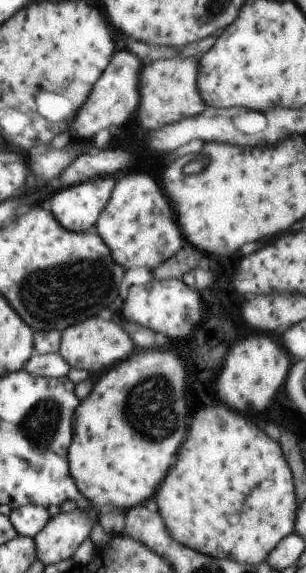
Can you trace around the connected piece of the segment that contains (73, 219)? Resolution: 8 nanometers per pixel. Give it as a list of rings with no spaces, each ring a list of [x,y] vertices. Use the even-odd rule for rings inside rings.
[[[108,176],[62,187],[48,198],[50,211],[68,231],[93,231],[116,182],[117,177]]]

